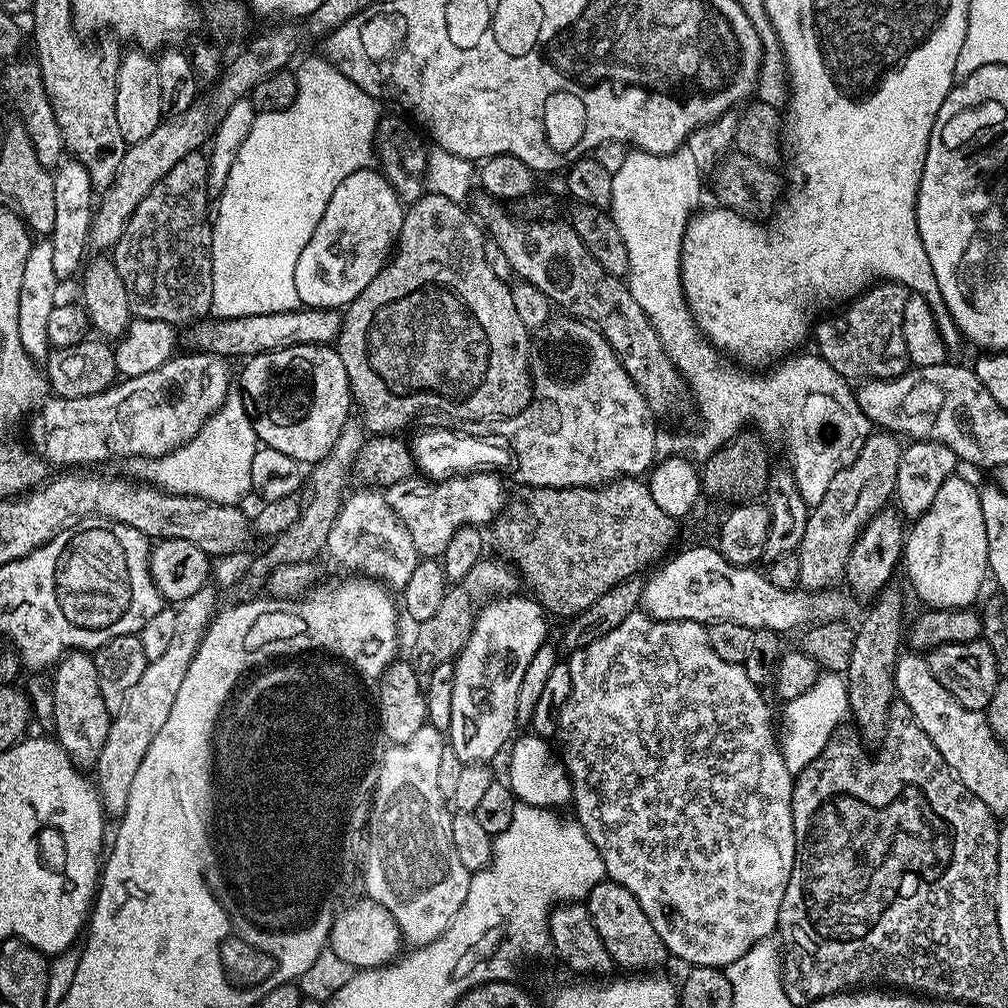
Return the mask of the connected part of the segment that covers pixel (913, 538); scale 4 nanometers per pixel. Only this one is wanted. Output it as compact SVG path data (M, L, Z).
M960 474L953 476L938 490L934 502L930 502L930 510L915 517L916 524L907 529L904 541L902 568L908 571L908 580L916 591L916 596L929 609L967 608L975 605L976 595L989 579L988 543L986 542L986 522L982 522L982 502L980 488L970 481L963 480Z

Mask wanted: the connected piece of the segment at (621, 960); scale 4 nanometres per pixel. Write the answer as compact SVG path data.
M606 878L601 884L594 886L594 890L590 890L586 903L599 943L613 965L620 967L621 964L628 968L624 970L652 970L655 969L652 968L655 964L669 959L670 953L664 947L662 938L658 938L658 930L654 930L650 918L646 918L646 910L642 910L638 898L634 898L634 894L626 890L626 886L615 884Z

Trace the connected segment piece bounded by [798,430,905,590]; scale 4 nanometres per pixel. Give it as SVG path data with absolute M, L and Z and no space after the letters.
M885 430L873 431L866 438L862 450L858 450L858 458L850 462L838 474L834 474L826 494L822 494L822 502L818 502L808 514L806 522L806 534L803 534L801 544L798 549L798 570L800 571L799 587L804 590L828 590L833 586L836 579L840 580L847 570L847 559L854 548L856 539L863 531L864 527L874 517L887 507L889 502L896 495L896 479L898 478L898 462L902 458L905 445L901 437L895 432Z

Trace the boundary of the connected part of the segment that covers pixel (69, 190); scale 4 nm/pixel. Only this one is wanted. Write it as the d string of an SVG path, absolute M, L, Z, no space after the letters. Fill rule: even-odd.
M68 158L55 169L54 182L54 230L50 239L54 246L54 274L57 281L64 282L67 276L72 276L80 268L84 260L84 251L89 251L88 235L92 229L94 215L94 200L92 192L94 185L87 166L76 158Z

